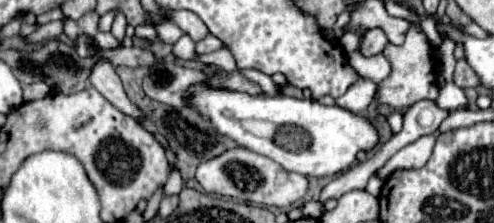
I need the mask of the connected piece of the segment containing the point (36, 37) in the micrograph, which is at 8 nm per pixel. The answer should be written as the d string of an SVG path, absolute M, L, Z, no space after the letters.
M48 22L48 24L44 24L44 26L40 26L38 30L34 30L32 34L28 34L26 38L24 38L24 42L26 44L40 44L40 42L44 42L44 40L54 40L54 38L58 38L62 34L62 22Z

